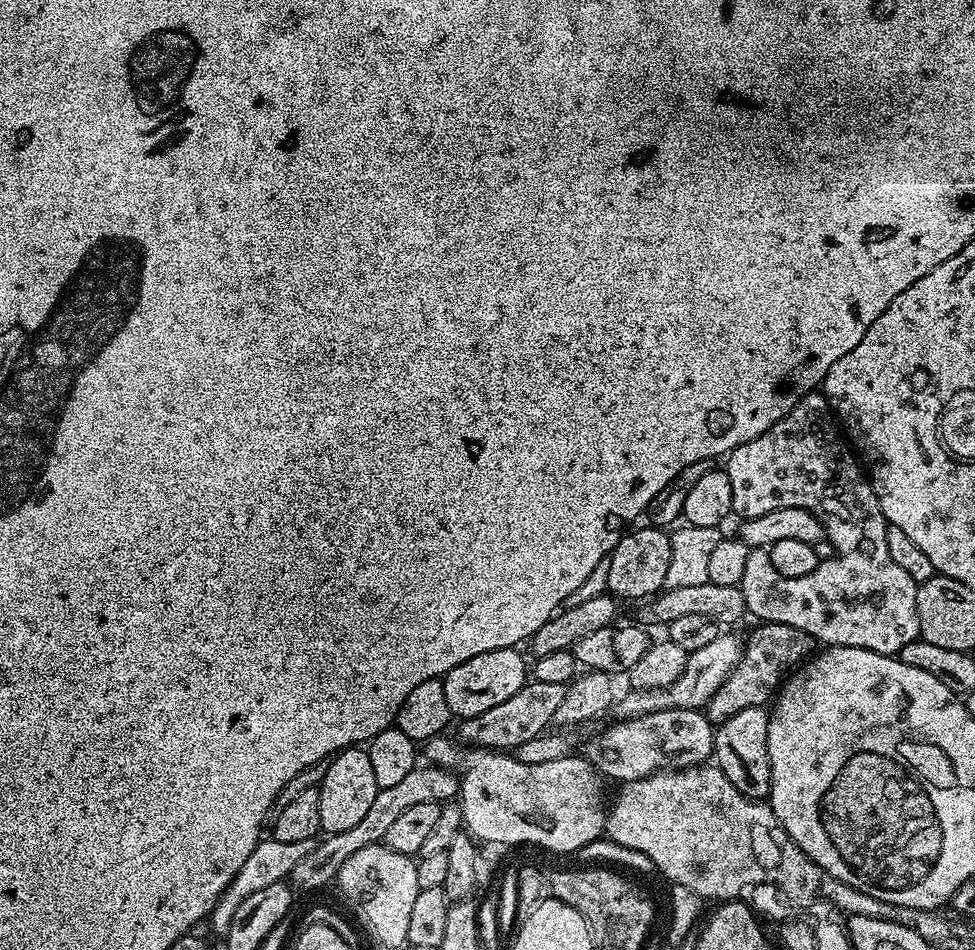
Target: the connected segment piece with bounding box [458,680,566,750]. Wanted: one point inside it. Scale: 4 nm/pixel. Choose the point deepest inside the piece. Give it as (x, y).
(526, 715)

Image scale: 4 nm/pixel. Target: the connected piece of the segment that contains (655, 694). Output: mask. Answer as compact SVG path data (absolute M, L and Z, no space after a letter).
M718 634L713 642L702 647L700 650L689 653L686 666L683 668L682 674L679 675L677 681L672 682L670 686L659 688L658 690L642 691L640 689L629 689L628 694L624 693L619 697L616 704L616 711L618 710L621 719L632 719L634 717L645 716L648 713L665 712L667 709L703 709L714 693L717 692L718 687L732 672L734 666L739 662L743 652L743 643L730 635Z

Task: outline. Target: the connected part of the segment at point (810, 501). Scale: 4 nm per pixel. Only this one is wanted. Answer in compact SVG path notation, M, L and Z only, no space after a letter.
M820 390L807 392L798 406L794 406L786 418L774 422L766 434L728 453L726 471L730 478L730 494L734 494L732 511L737 517L740 515L744 520L753 520L762 514L770 514L770 510L783 508L810 510L824 525L824 535L835 552L832 559L817 563L814 571L802 578L782 578L782 574L770 566L765 549L749 548L746 571L738 587L745 609L753 612L757 621L794 626L794 630L802 630L813 641L820 643L821 640L824 646L861 648L883 656L896 656L902 646L914 642L920 635L916 609L917 582L894 563L894 558L890 558L890 550L886 546L886 530L890 525L880 513L880 503L876 501L869 477L862 471L858 460L856 465L855 459L857 457L850 451L832 408Z

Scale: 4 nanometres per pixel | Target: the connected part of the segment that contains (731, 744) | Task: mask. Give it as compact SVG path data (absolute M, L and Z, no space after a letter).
M750 706L750 710L738 710L734 718L726 718L715 729L712 738L714 764L730 778L734 790L752 800L765 799L772 791L772 771L768 757L768 714L767 707Z

